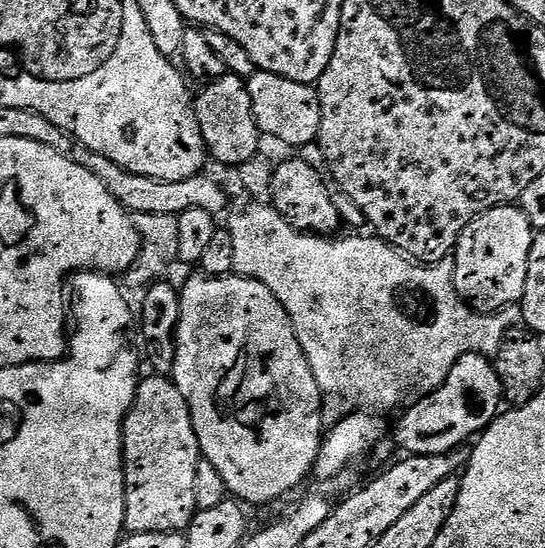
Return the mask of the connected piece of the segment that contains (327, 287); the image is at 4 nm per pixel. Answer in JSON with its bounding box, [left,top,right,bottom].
[228,203,522,426]

